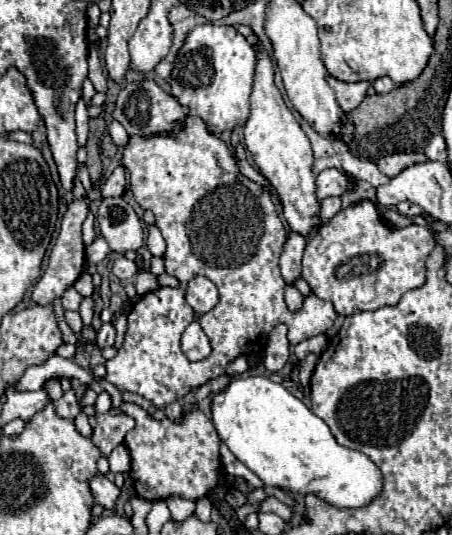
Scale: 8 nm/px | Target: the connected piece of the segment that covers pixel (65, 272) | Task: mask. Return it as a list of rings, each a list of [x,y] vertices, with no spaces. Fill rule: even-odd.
[[[73,200],[69,206],[67,206],[67,212],[63,216],[63,222],[61,222],[61,230],[59,230],[59,236],[57,236],[57,242],[51,250],[51,256],[49,256],[49,264],[41,276],[41,280],[35,284],[33,292],[31,292],[31,300],[35,304],[53,304],[55,298],[61,298],[63,292],[75,284],[75,280],[85,272],[85,246],[83,246],[83,240],[81,240],[81,224],[87,216],[87,206],[83,200]]]

